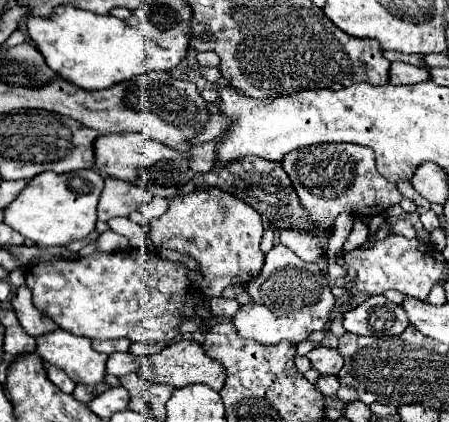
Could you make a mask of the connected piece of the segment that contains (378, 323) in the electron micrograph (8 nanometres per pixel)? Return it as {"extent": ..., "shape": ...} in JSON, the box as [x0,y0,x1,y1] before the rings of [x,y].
{"extent":[343,295,409,335],"shape":[[[373,295],[343,315],[343,327],[355,335],[401,335],[409,325],[405,311],[385,295]]]}

